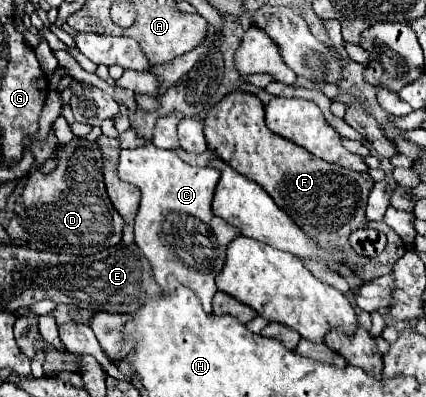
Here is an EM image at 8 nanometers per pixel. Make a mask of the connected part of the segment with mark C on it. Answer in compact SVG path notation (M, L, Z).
M147 142L133 150L121 148L121 156L119 156L119 178L141 190L141 206L135 216L135 244L151 262L155 280L159 282L161 288L165 288L165 276L173 274L183 286L191 288L201 298L201 304L207 314L212 312L213 294L217 292L215 276L223 268L225 246L239 234L229 224L225 224L225 234L223 232L219 234L211 224L215 218L215 214L211 212L211 200L219 176L221 176L219 170L211 166L203 166L203 168L191 166L183 162L173 150L161 150L153 142Z

